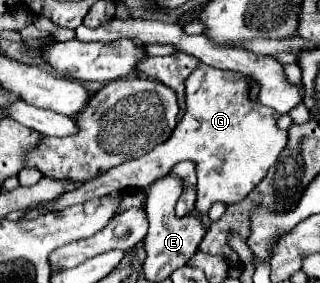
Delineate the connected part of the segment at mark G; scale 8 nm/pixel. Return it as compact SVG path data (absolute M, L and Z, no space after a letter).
M201 65L187 77L185 93L187 93L187 113L177 123L177 127L173 129L171 137L165 143L153 147L149 153L137 159L125 161L109 169L105 175L93 181L85 181L83 187L63 195L59 201L41 205L39 211L31 209L23 219L29 221L49 211L59 211L67 205L83 203L117 189L127 189L127 187L141 189L147 183L159 179L159 175L167 175L173 169L173 165L181 161L193 161L196 165L195 209L199 213L209 213L211 205L217 201L227 205L243 201L263 179L267 169L277 161L279 153L285 149L287 131L277 127L275 111L259 103L257 99L259 89L255 87L255 83L251 83L251 79L243 79L243 75L231 75L231 71L219 71L215 67Z

